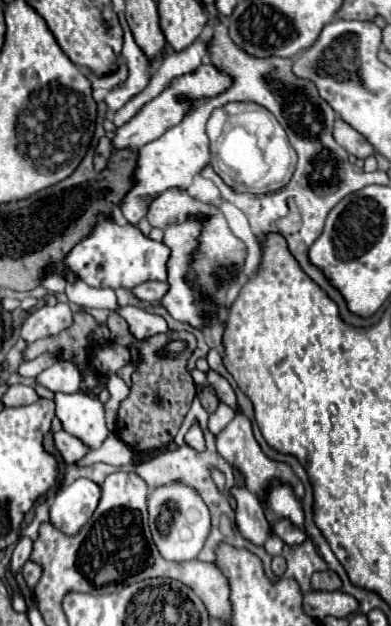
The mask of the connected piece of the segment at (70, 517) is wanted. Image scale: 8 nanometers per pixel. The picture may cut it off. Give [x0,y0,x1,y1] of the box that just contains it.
[51,479,101,535]

